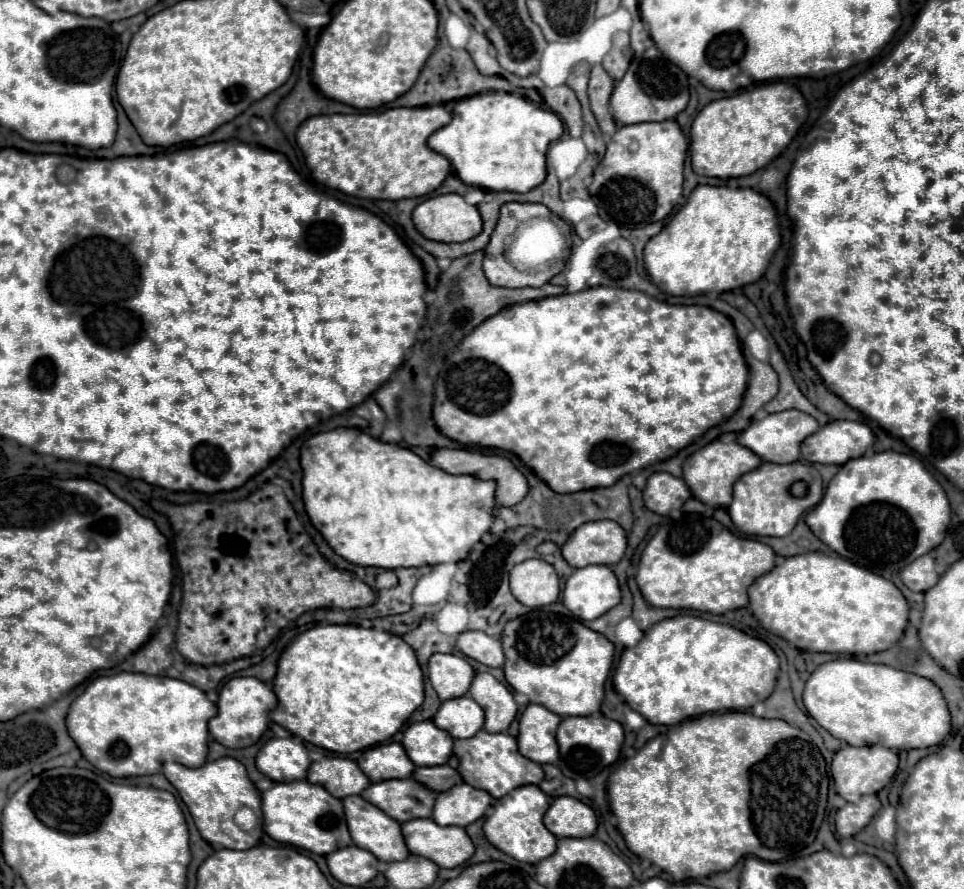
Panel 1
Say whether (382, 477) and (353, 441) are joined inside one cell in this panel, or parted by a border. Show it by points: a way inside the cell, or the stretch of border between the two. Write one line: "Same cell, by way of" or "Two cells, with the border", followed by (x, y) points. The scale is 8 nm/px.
Same cell, by way of (381, 477), (369, 455)

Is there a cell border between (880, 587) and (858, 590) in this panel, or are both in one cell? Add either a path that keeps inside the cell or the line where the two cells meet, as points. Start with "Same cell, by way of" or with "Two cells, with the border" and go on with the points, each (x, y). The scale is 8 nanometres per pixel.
Same cell, by way of (869, 591)

